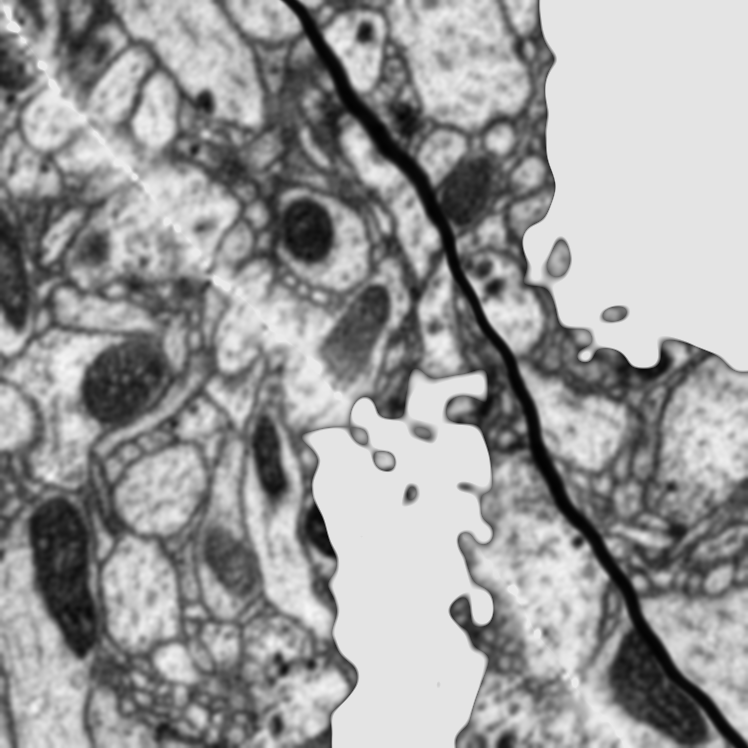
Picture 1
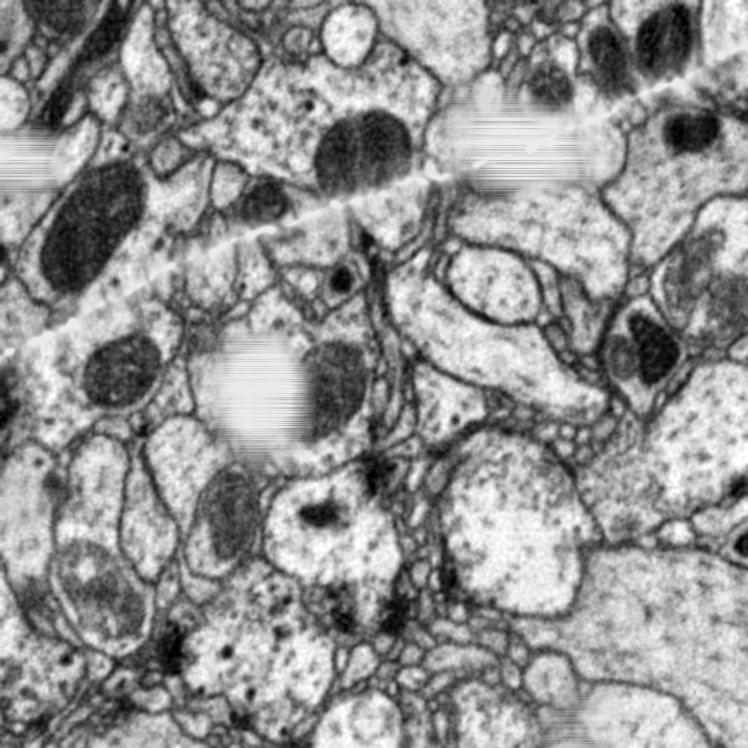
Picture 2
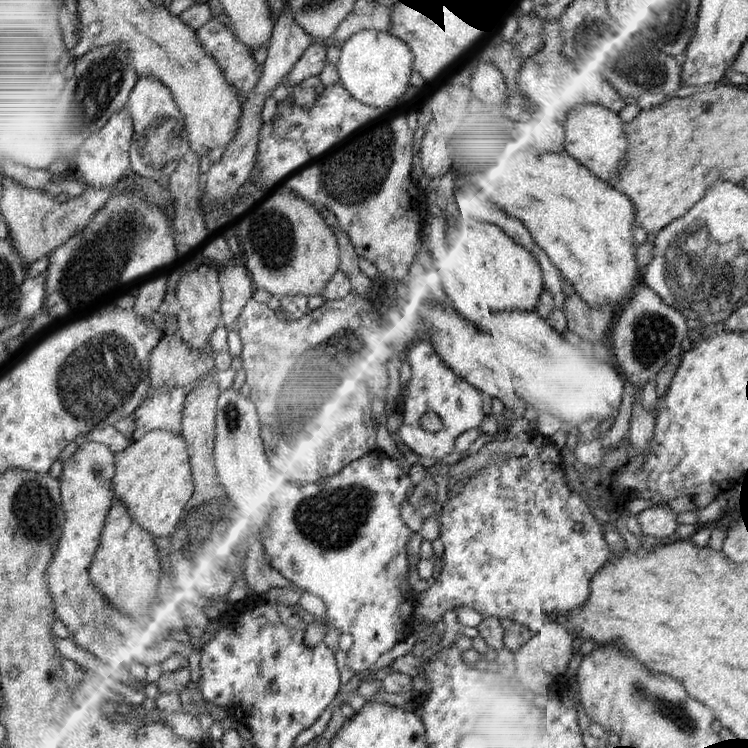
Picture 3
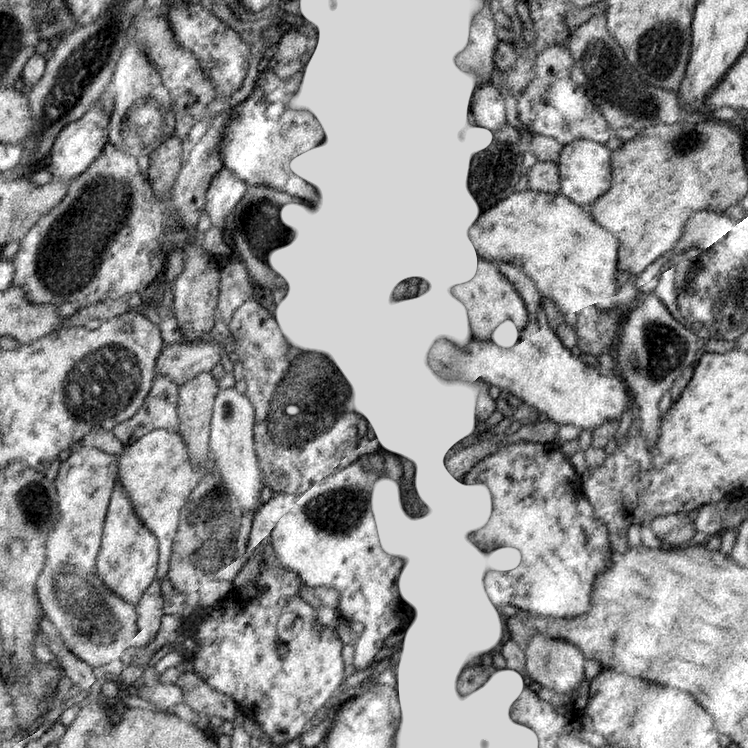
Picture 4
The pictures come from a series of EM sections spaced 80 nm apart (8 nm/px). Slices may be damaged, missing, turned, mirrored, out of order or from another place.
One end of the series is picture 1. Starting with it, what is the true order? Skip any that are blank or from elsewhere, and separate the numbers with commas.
1, 3, 4, 2

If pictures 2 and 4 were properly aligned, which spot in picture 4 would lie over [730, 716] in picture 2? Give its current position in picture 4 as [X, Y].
[735, 710]

